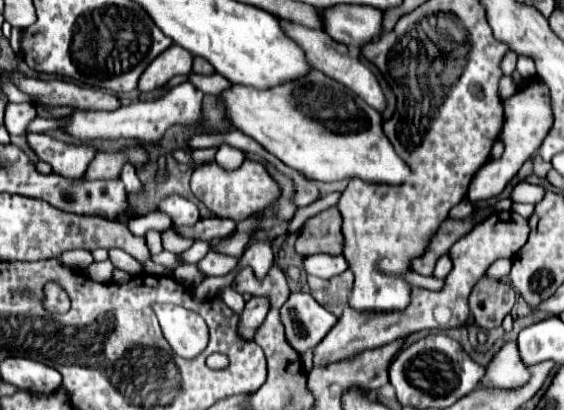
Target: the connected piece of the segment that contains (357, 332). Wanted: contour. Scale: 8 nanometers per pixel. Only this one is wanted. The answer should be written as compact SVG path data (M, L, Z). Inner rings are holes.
M498 211L488 215L480 225L476 225L470 233L466 233L452 245L450 257L454 267L448 273L446 285L442 291L428 291L428 289L416 287L412 291L410 307L402 313L356 313L354 309L346 307L344 313L338 317L338 323L334 325L334 329L330 329L330 333L320 341L320 345L314 347L314 357L312 357L314 367L346 361L366 349L388 345L396 339L404 339L410 333L416 333L422 329L462 327L470 319L468 297L474 285L480 281L480 277L496 259L514 257L514 253L518 253L518 249L526 243L528 231L530 231L528 221L514 211Z

